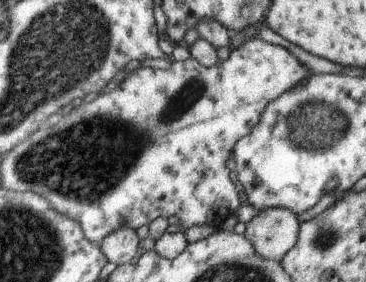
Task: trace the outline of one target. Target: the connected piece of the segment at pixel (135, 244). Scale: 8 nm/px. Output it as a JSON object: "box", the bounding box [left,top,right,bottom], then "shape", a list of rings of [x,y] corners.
{"box":[101,227,140,265],"shape":[[[128,227],[117,228],[102,244],[101,251],[105,253],[108,262],[117,265],[128,265],[136,254],[140,254],[140,238],[136,230]]]}

